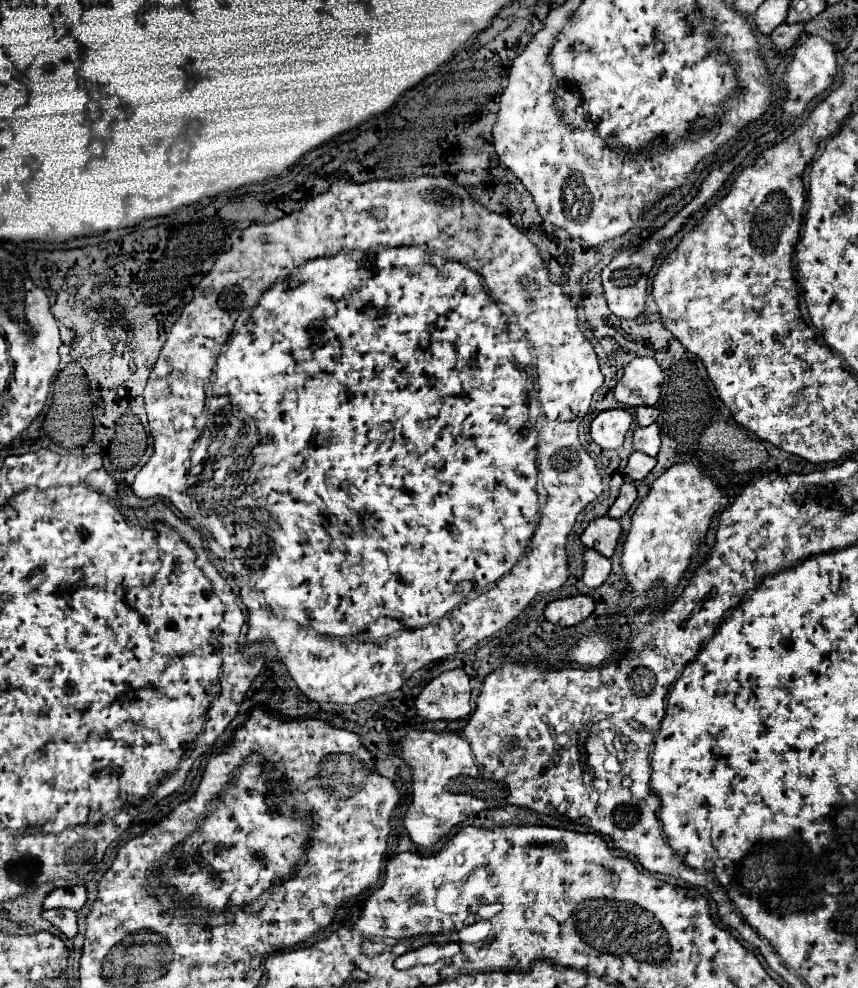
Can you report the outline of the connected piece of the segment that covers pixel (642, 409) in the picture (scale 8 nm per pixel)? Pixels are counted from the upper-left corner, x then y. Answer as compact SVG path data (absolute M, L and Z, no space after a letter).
M638 406L634 408L634 414L636 414L638 426L650 426L658 418L658 410L652 406Z

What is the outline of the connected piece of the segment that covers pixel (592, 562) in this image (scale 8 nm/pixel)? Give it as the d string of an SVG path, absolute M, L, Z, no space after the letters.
M584 550L584 574L582 580L588 588L598 588L610 574L610 560L596 550Z

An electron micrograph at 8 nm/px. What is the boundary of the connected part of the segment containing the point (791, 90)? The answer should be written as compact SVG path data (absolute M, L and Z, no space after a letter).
M810 36L804 44L800 44L790 60L790 64L786 66L786 72L782 74L782 82L788 90L788 98L784 102L784 108L782 108L782 118L794 118L794 116L800 116L806 108L806 104L822 94L834 80L834 74L836 74L836 56L834 56L834 48L822 40L820 36Z

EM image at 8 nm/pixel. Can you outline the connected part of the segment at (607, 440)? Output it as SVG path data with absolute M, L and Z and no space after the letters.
M604 410L592 420L590 436L602 450L614 450L624 442L630 424L632 414L628 410Z

